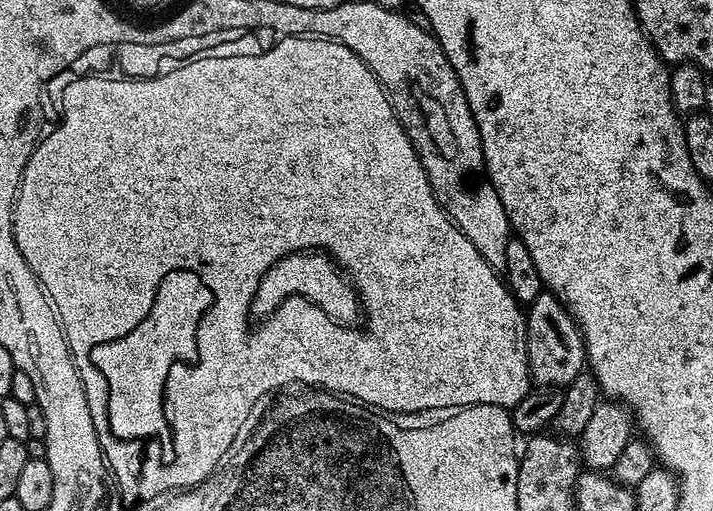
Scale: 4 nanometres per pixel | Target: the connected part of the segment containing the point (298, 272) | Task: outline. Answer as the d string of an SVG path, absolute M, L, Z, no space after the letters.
M319 250L292 252L289 256L283 256L274 266L270 266L270 270L260 280L258 290L252 295L251 315L253 317L260 316L259 318L267 318L284 300L292 296L301 296L304 299L308 299L310 303L316 304L331 320L338 324L352 326L357 323L356 319L358 319L359 316L361 319L362 316L362 305L356 290L356 285L341 271L331 256Z

